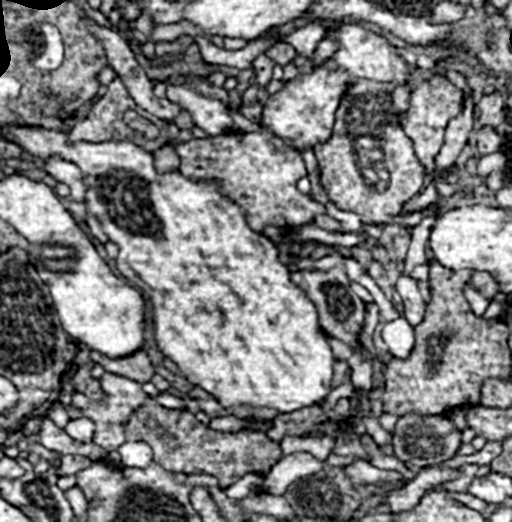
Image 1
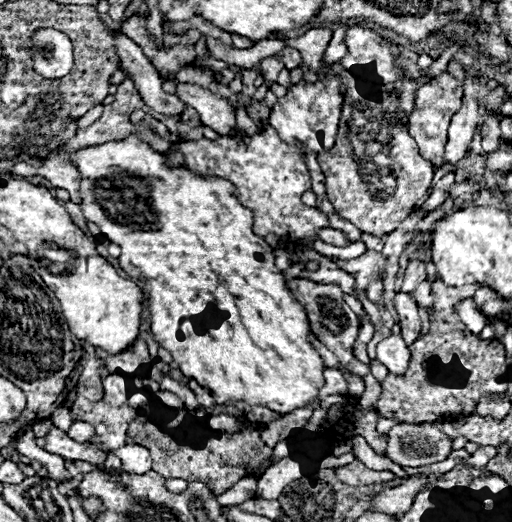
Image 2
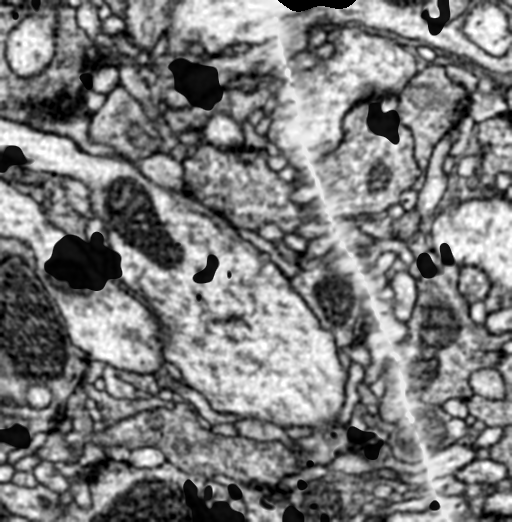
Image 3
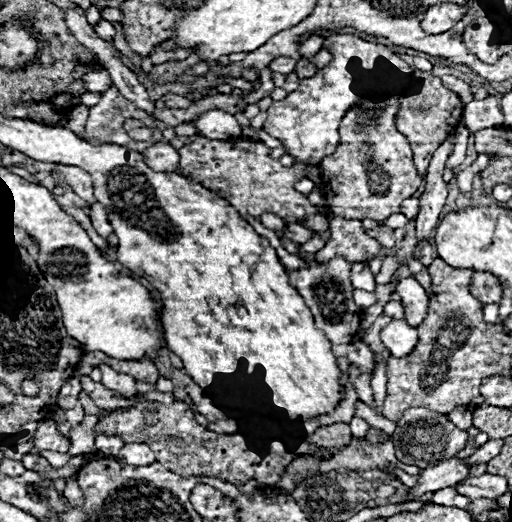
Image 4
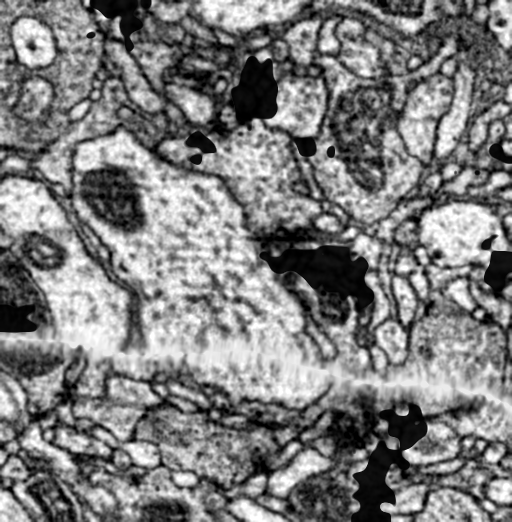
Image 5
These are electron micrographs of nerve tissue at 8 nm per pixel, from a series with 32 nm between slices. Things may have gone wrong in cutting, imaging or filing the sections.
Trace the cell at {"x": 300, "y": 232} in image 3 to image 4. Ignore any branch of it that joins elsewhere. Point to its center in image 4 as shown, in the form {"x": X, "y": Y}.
{"x": 316, "y": 223}

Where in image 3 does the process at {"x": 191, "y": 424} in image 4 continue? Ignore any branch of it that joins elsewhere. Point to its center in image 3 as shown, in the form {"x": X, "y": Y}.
{"x": 189, "y": 446}

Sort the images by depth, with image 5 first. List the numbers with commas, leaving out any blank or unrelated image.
5, 2, 1, 4, 3

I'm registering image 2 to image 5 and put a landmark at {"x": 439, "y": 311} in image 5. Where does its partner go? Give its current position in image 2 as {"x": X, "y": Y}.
{"x": 444, "y": 331}

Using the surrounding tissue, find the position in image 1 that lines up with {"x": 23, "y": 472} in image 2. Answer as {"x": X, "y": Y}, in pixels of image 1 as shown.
{"x": 23, "y": 467}

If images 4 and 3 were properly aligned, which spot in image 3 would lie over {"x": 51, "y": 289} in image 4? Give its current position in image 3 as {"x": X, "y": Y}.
{"x": 51, "y": 298}

